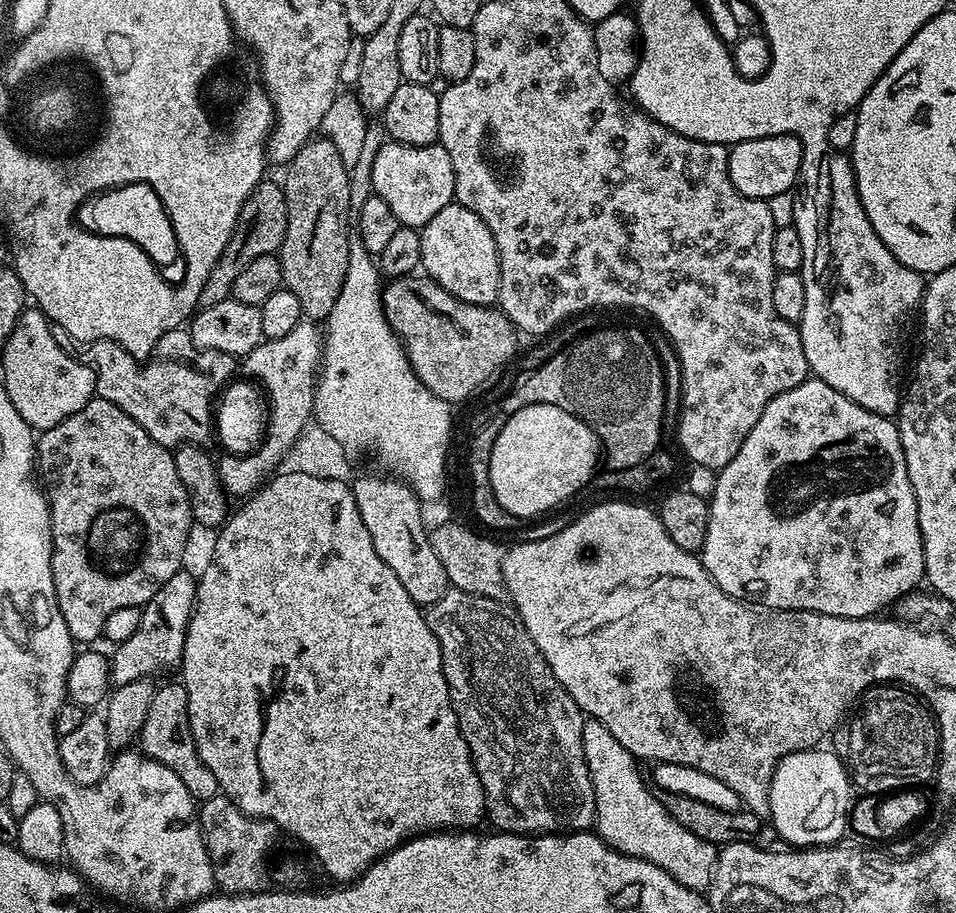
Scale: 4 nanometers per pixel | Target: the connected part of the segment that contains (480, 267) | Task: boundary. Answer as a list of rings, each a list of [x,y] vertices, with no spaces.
[[[458,203],[447,204],[430,222],[419,229],[422,242],[423,271],[462,302],[471,304],[495,305],[500,289],[500,259],[494,238],[470,209]]]

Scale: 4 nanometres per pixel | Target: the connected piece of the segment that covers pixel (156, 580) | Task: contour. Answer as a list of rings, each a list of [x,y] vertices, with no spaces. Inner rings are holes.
[[[93,398],[78,414],[70,414],[62,422],[58,422],[53,428],[45,428],[39,433],[36,446],[36,458],[38,461],[38,476],[46,485],[46,495],[48,498],[48,507],[52,510],[52,555],[50,557],[50,586],[56,591],[56,605],[60,607],[60,618],[62,628],[65,633],[68,632],[74,639],[80,643],[80,646],[88,646],[91,640],[100,640],[104,635],[106,618],[114,614],[114,610],[123,608],[140,608],[147,604],[170,578],[174,578],[176,572],[181,571],[184,560],[184,551],[188,548],[188,535],[194,529],[192,511],[190,510],[190,498],[186,494],[186,486],[182,486],[182,478],[178,478],[178,470],[174,466],[172,452],[163,448],[142,426],[130,418],[114,402],[106,402],[99,398]]]

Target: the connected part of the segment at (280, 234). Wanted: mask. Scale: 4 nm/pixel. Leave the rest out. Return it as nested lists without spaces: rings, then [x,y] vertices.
[[[271,178],[260,181],[260,185],[252,191],[251,196],[244,201],[238,222],[232,231],[230,242],[226,242],[226,250],[218,258],[206,286],[200,291],[200,304],[203,306],[218,306],[218,302],[229,299],[234,286],[234,278],[254,258],[271,256],[279,253],[282,242],[286,238],[288,225],[288,204],[284,200],[284,190],[279,183]]]

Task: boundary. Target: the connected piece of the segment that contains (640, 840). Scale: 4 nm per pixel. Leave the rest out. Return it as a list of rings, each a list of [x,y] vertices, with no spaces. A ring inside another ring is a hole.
[[[585,719],[582,726],[582,750],[586,754],[586,766],[594,786],[594,828],[598,835],[615,852],[654,862],[654,866],[662,866],[662,870],[666,870],[670,878],[682,882],[682,886],[701,894],[707,893],[716,869],[717,845],[698,838],[698,834],[690,834],[686,826],[670,818],[659,795],[648,789],[636,757],[628,753],[626,746],[622,746],[622,742],[618,742],[618,738],[614,738],[614,734],[602,726],[602,722]]]

